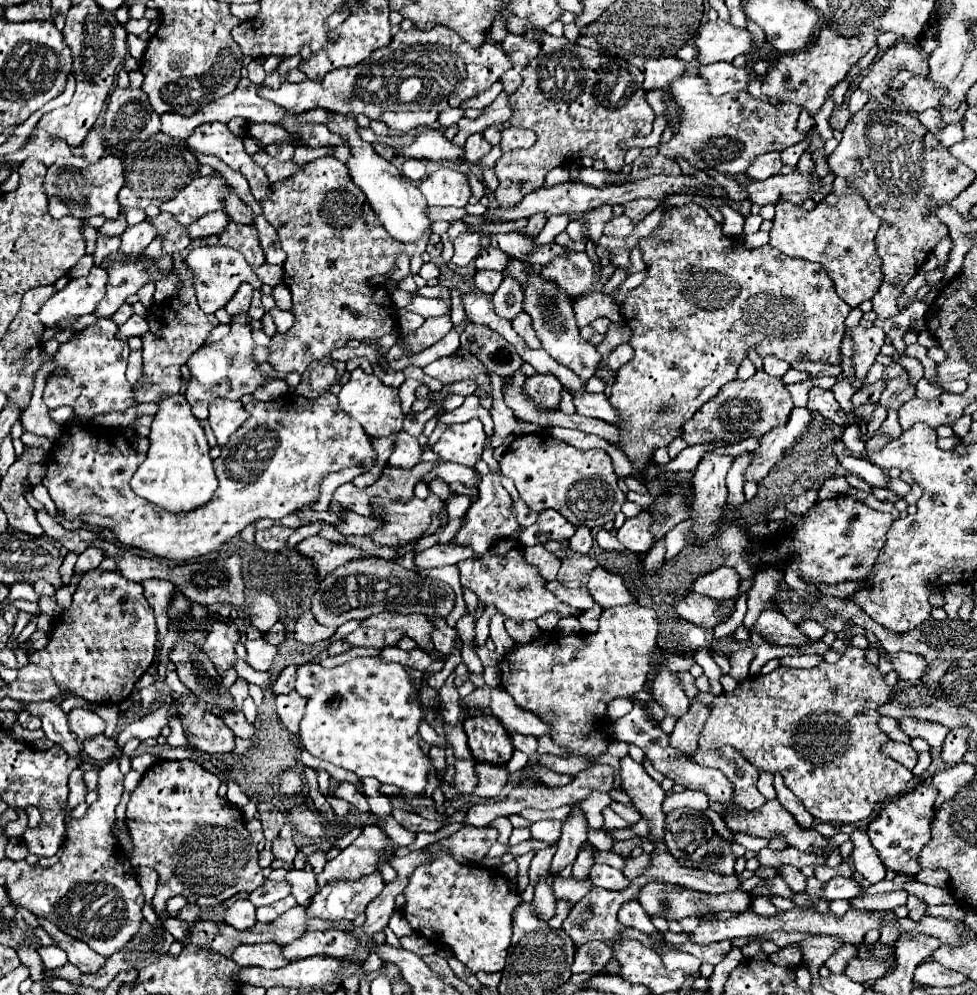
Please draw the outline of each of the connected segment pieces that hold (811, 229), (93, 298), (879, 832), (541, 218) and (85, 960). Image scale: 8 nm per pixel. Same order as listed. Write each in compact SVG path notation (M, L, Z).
M849 188L843 196L835 196L833 192L827 194L813 210L805 210L803 206L793 206L789 202L777 204L769 244L791 258L823 264L835 282L837 294L855 308L863 300L871 300L883 282L881 258L877 256L873 242L877 228L879 218L869 210L859 192Z
M93 266L91 274L85 278L69 280L69 284L59 290L53 298L49 298L39 316L45 326L55 326L61 318L67 316L83 316L97 308L101 298L105 296L107 272Z
M931 780L919 782L913 790L907 794L901 794L897 798L889 798L889 802L883 802L879 808L879 814L869 822L867 834L871 838L871 844L875 846L879 858L883 864L897 874L909 874L915 876L921 866L917 862L917 854L923 850L923 846L931 838L929 822L933 822L933 802L937 800L939 792L931 784Z
M533 214L533 216L529 218L525 230L523 230L525 236L529 236L529 238L537 238L537 234L543 230L545 222L547 222L547 214Z
M39 918L39 924L41 924L43 930L47 930L47 932L53 936L53 940L57 942L57 946L67 952L69 962L75 964L81 972L89 974L89 972L101 970L101 966L103 966L105 960L107 960L105 956L101 956L101 954L97 954L95 950L91 950L85 942L75 940L75 938L71 938L71 936L65 936L63 930L59 930L57 926L53 926L53 924L51 924L49 920L45 920L45 918Z

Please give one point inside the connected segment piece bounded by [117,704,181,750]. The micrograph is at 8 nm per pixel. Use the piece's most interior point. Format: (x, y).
(147, 727)

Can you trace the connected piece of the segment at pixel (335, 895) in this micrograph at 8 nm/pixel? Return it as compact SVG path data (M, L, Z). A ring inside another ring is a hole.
M381 872L359 878L357 882L329 882L329 886L323 886L307 906L309 918L353 920L357 914L365 912L377 894L381 894L383 884Z

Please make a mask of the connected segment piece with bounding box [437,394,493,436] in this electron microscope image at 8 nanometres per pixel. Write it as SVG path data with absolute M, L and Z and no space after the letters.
M469 394L463 402L463 410L455 410L455 412L443 412L437 416L439 422L443 424L453 424L453 422L467 422L471 418L479 418L483 422L484 430L487 436L493 434L493 420L489 408L481 406L479 396Z

